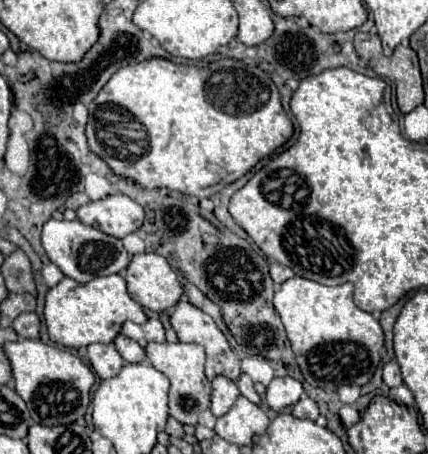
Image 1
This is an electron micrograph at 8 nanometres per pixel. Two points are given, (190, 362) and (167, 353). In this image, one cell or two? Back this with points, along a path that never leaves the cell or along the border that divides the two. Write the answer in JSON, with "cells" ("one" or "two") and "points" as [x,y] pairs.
{"cells":"one","points":[[178,360]]}

